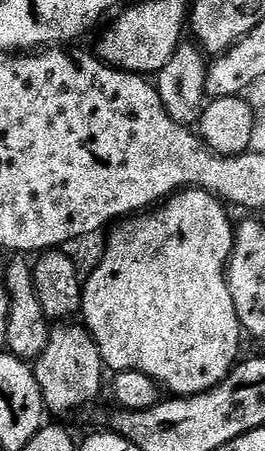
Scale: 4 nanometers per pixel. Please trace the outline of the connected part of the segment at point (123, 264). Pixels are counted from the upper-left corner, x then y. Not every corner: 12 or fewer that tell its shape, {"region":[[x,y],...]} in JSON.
{"region":[[206,191],[118,222],[81,315],[110,372],[202,395],[239,362],[235,223]]}

